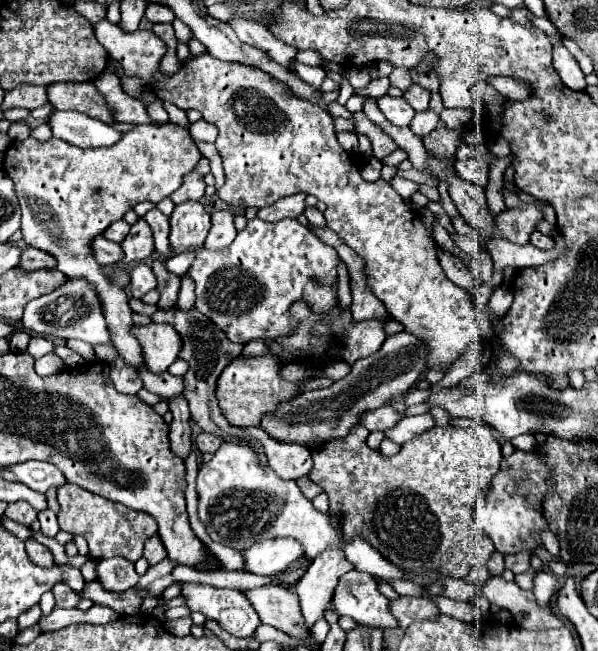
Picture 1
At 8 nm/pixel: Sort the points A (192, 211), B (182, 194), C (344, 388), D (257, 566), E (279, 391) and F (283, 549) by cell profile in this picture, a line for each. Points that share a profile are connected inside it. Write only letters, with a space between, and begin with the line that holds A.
A
B
C
D F
E

